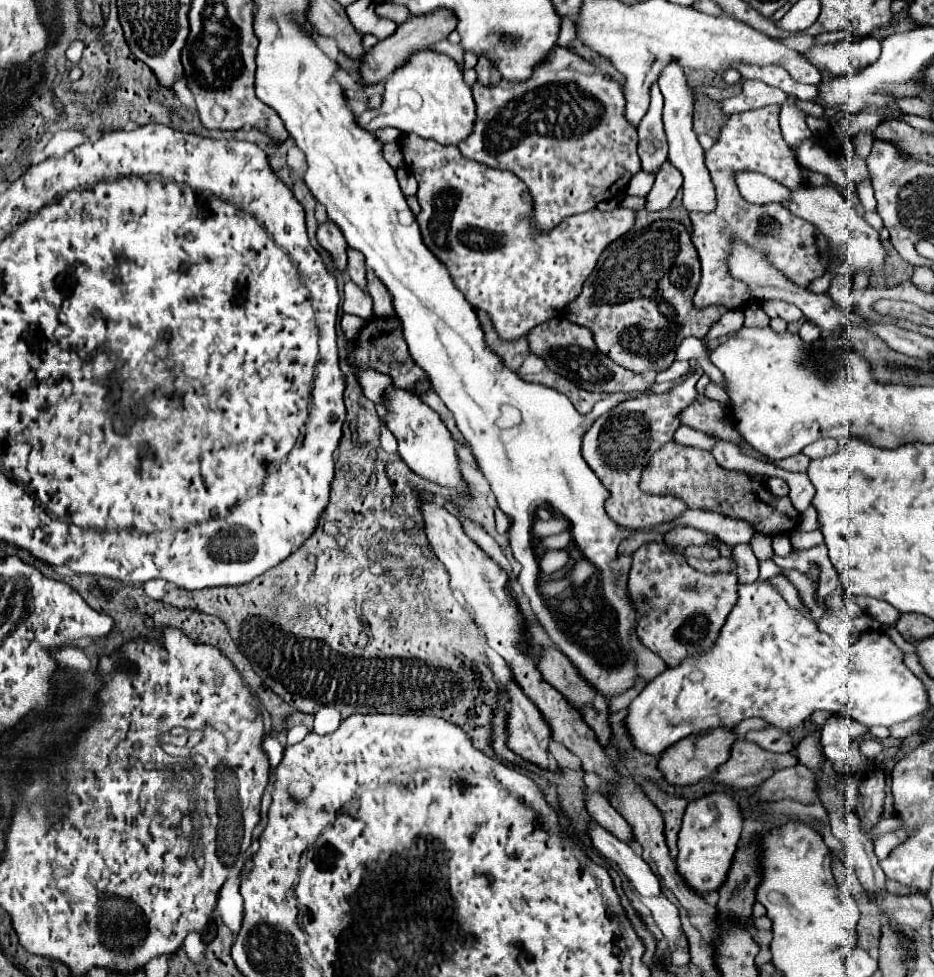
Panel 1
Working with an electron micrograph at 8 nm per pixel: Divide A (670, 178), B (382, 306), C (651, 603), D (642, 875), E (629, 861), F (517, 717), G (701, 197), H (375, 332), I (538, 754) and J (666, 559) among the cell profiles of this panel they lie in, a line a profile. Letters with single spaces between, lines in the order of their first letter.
A
B
C J
D E
F I
G
H

